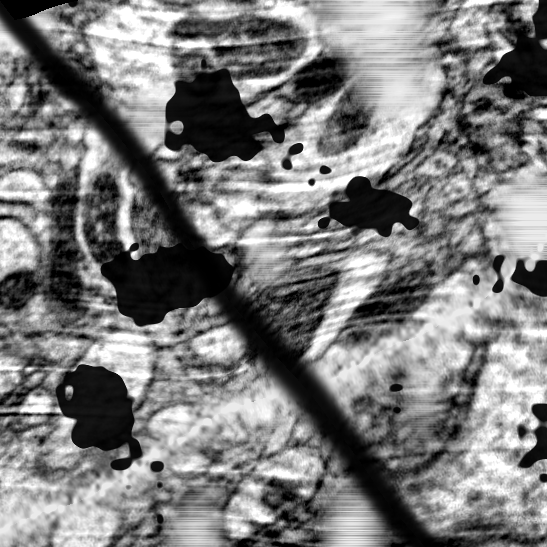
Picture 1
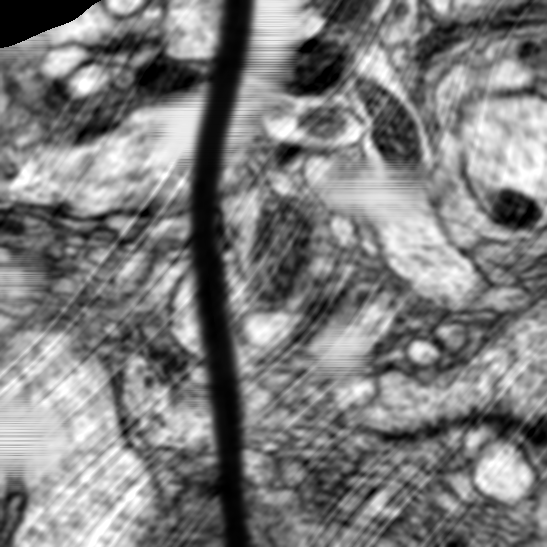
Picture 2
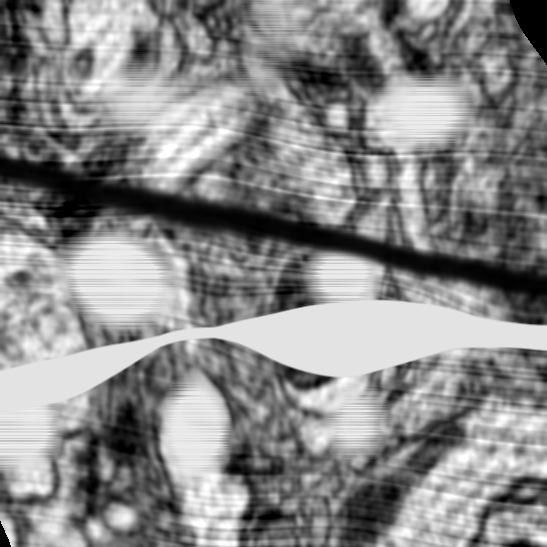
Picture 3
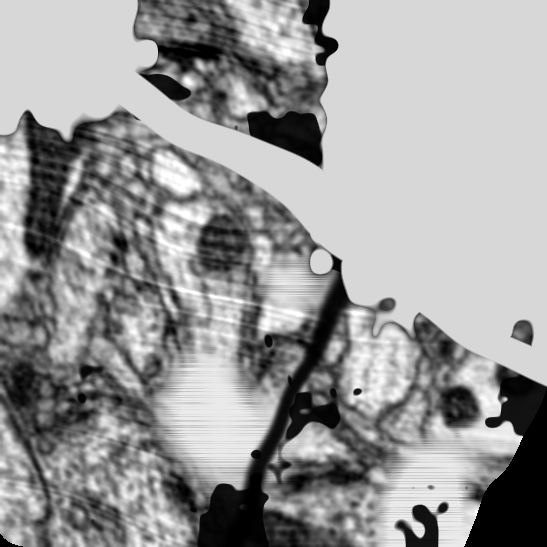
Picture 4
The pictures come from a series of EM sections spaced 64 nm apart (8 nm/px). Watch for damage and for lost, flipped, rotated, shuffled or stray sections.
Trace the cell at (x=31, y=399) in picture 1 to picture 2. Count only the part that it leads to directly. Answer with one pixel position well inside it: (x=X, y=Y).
(x=504, y=298)

